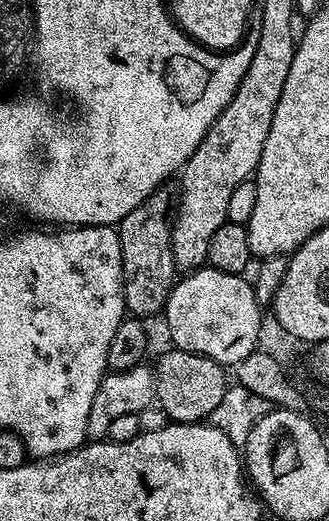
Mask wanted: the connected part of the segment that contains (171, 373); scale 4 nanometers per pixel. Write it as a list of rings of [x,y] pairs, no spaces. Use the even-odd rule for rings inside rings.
[[[176,348],[169,351],[155,365],[155,398],[165,409],[170,423],[205,422],[215,408],[219,408],[219,400],[223,400],[227,389],[225,382],[226,367],[211,360],[207,356],[199,356],[195,352],[187,352]]]

